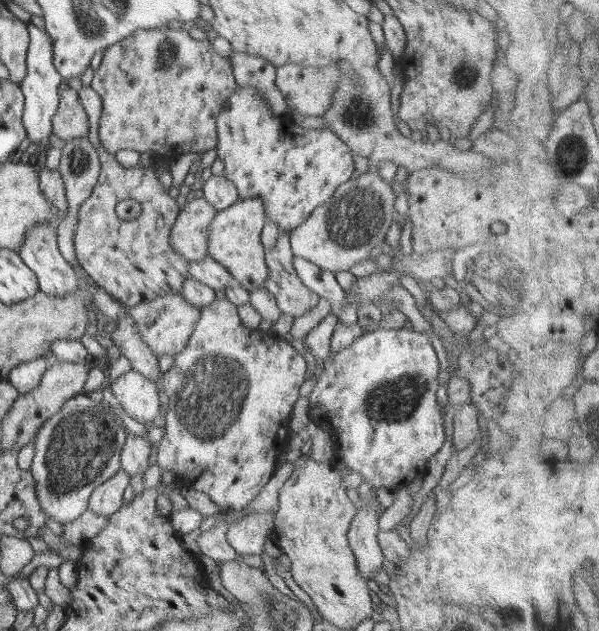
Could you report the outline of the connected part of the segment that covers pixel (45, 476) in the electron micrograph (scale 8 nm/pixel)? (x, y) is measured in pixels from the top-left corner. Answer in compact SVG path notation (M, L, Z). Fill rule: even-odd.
M77 394L38 429L35 455L29 471L43 512L55 522L67 524L88 508L93 490L120 470L120 453L126 430L111 411L88 395Z

